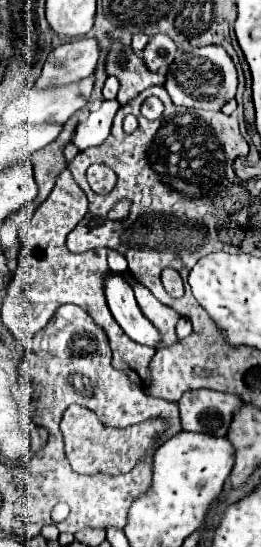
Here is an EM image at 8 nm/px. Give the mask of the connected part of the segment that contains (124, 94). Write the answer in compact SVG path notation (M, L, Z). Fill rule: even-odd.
M114 42L106 56L106 72L120 80L120 97L116 99L124 106L132 98L136 98L142 90L164 84L164 76L158 72L150 72L144 66L144 60L138 58L132 48Z

